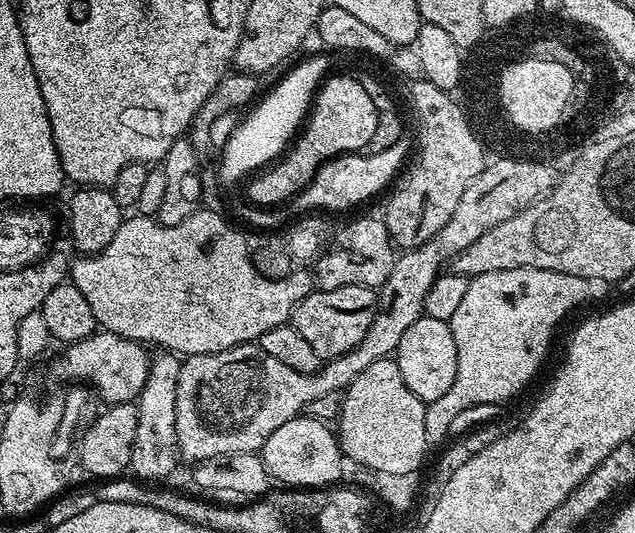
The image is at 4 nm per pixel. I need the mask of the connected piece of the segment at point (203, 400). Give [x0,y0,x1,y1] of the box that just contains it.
[175,158,553,462]

